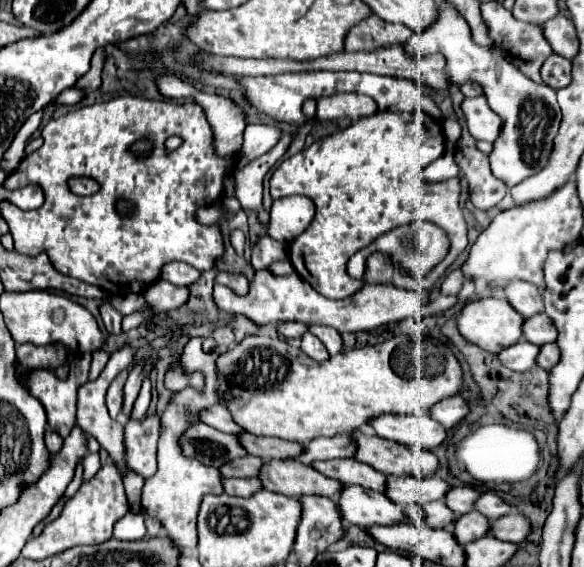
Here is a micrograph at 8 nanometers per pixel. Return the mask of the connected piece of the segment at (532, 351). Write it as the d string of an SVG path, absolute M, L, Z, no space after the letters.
M520 340L516 346L510 346L508 350L502 350L498 354L500 362L504 362L504 366L508 366L510 370L516 372L528 372L536 366L536 358L540 354L540 346L530 344L526 340Z

